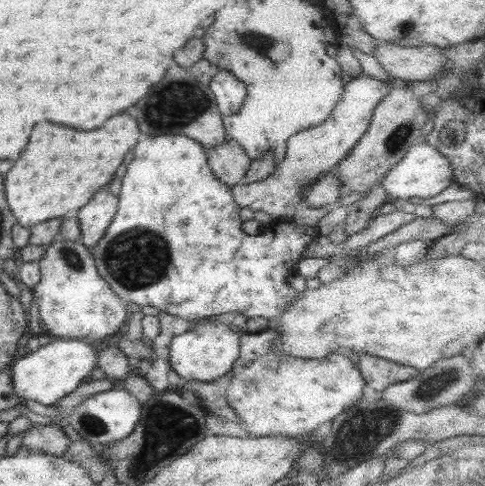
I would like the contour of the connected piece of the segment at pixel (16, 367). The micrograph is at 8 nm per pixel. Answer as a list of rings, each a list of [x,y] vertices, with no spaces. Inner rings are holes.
[[[61,339],[14,360],[10,376],[14,395],[23,402],[30,399],[46,406],[56,404],[63,396],[78,388],[98,366],[98,353],[90,343],[88,340]]]

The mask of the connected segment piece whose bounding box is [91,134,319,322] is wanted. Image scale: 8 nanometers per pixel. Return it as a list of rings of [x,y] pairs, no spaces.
[[[164,134],[156,136],[156,138],[148,138],[148,140],[142,138],[142,140],[144,142],[137,142],[138,146],[134,150],[134,158],[127,165],[126,174],[122,179],[120,194],[117,196],[119,204],[116,215],[103,238],[91,251],[99,276],[110,285],[110,288],[124,303],[134,302],[140,307],[154,306],[160,311],[168,312],[172,316],[182,318],[182,320],[188,322],[201,321],[216,316],[216,314],[226,314],[226,312],[234,311],[241,312],[248,318],[266,318],[269,320],[280,317],[286,311],[286,307],[290,307],[290,304],[294,303],[294,299],[300,293],[289,285],[288,277],[297,272],[297,264],[305,256],[307,245],[314,238],[318,238],[319,234],[316,232],[316,227],[298,226],[293,220],[291,222],[277,220],[263,229],[261,234],[249,236],[241,228],[243,222],[239,218],[241,208],[233,200],[231,186],[224,184],[214,176],[207,162],[207,152],[199,142],[182,134]]]

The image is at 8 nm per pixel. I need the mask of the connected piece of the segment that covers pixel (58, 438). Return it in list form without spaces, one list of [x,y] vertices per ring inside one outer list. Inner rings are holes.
[[[32,424],[30,429],[24,431],[21,446],[36,452],[62,457],[68,449],[68,443],[70,443],[68,436],[61,432],[57,424]]]

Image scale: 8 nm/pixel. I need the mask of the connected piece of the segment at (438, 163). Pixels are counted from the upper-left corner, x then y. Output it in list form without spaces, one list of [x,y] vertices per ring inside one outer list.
[[[416,142],[402,157],[396,166],[390,168],[388,174],[382,177],[382,188],[386,190],[388,198],[406,200],[418,197],[423,200],[439,195],[445,188],[454,182],[454,170],[450,160],[428,142]]]

